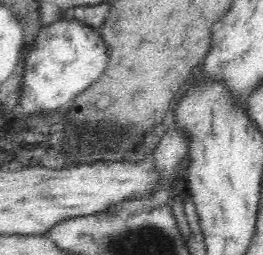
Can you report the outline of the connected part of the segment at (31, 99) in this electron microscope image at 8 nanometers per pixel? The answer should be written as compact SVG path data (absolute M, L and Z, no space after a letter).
M63 17L51 25L38 31L33 49L23 57L23 81L21 81L21 95L19 95L18 112L25 115L43 113L51 116L54 112L65 111L71 101L83 93L89 85L93 85L105 69L107 63L107 44L99 36L96 29L82 25L75 18Z

